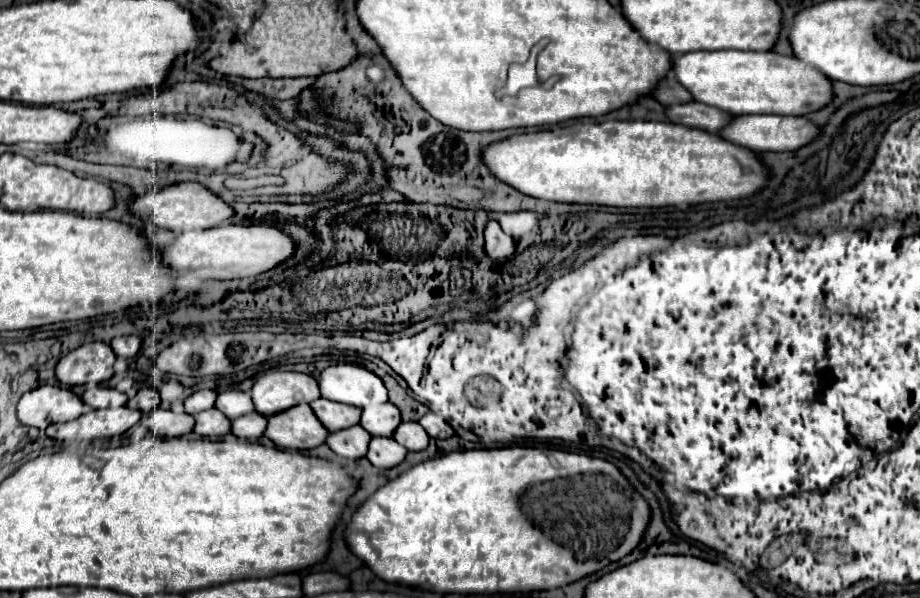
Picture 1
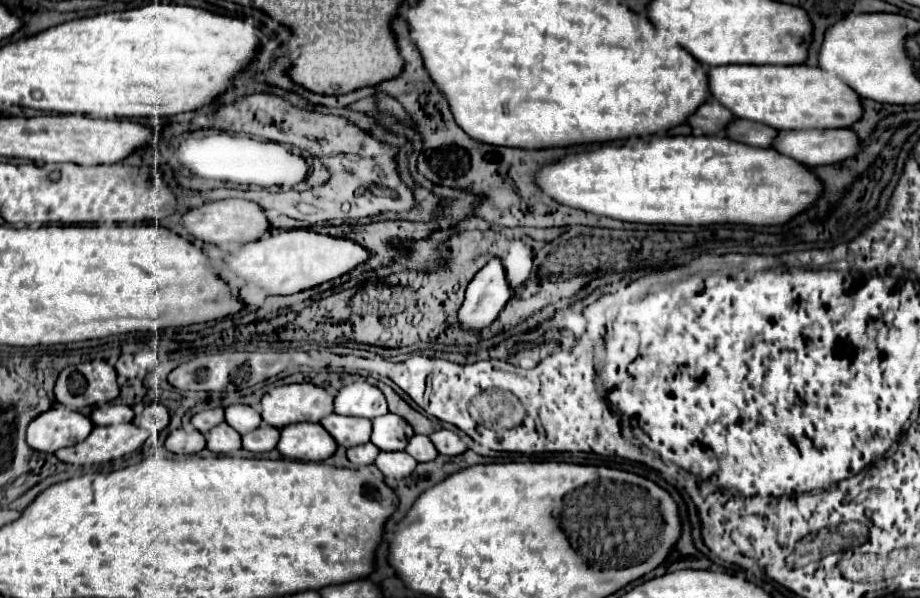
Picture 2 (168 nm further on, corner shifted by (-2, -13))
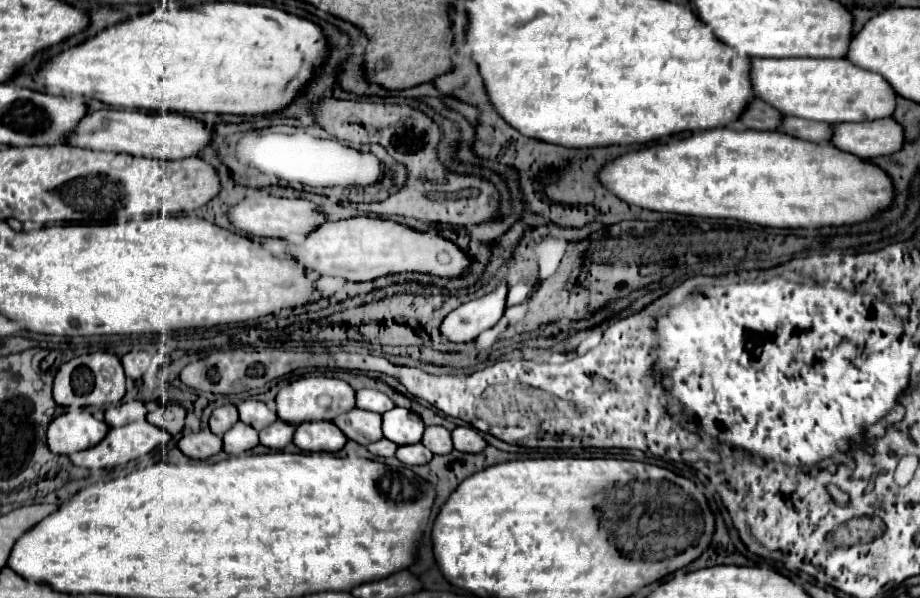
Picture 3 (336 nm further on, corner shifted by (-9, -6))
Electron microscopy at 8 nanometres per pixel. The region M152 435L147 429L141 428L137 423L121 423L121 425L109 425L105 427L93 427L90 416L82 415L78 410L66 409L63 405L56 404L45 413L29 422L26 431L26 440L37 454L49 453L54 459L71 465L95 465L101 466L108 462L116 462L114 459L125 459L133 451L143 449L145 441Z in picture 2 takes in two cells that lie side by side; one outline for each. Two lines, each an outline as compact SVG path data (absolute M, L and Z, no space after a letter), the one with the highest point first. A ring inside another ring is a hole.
M56 404L29 422L26 440L37 454L43 451L53 456L59 449L85 441L93 429L90 416Z
M121 423L121 425L109 425L94 427L93 431L85 439L71 447L59 449L53 455L63 463L71 465L95 465L101 466L108 462L116 462L114 459L125 459L133 451L143 449L145 441L152 435L147 429L141 428L137 423Z

